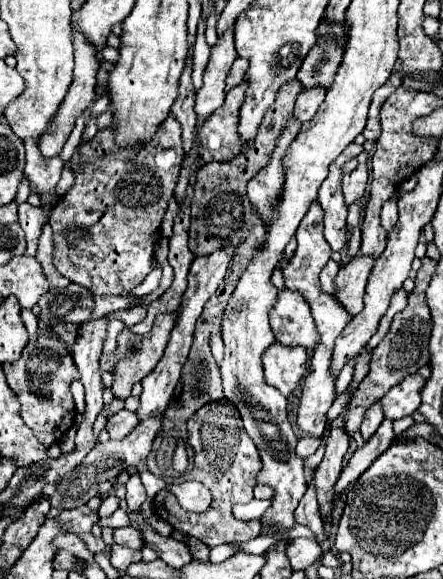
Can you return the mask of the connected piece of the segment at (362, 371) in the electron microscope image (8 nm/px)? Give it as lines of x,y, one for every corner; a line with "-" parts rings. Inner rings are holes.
362,351
358,357
356,357
356,369
354,369
354,377
352,377
352,391
358,387
358,383
368,375
368,363
370,363
370,353

